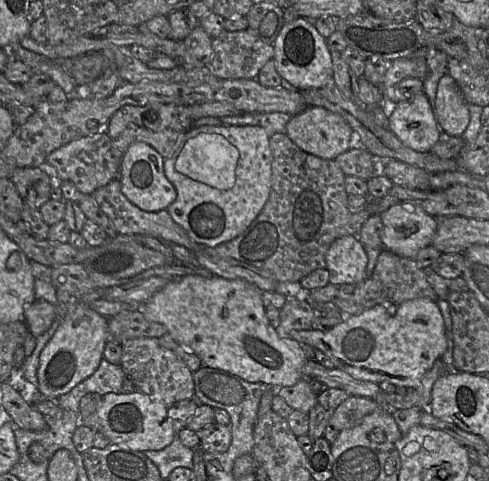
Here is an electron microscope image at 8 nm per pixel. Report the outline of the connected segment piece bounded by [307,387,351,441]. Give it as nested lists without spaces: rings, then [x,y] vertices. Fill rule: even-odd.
[[[329,387],[318,394],[316,404],[308,413],[309,430],[307,436],[312,441],[323,437],[334,411],[350,396],[342,389]]]

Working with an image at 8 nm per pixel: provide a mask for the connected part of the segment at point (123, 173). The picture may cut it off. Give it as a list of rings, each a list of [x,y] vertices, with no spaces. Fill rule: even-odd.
[[[134,142],[123,153],[118,179],[128,200],[146,212],[166,210],[177,198],[177,191],[164,173],[164,158],[144,142]]]

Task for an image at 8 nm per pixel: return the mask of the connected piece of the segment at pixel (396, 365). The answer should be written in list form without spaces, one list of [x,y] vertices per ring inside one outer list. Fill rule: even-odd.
[[[416,298],[394,304],[379,304],[358,315],[345,316],[344,320],[326,332],[319,330],[292,330],[286,333],[299,343],[308,344],[324,352],[336,368],[355,379],[376,384],[389,382],[397,387],[417,387],[423,376],[441,359],[447,349],[445,323],[437,302]]]

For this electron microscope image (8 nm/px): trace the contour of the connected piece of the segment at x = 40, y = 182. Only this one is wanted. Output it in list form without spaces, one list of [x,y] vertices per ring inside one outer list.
[[[39,167],[16,168],[10,180],[23,202],[32,208],[38,210],[51,198],[50,178]]]

